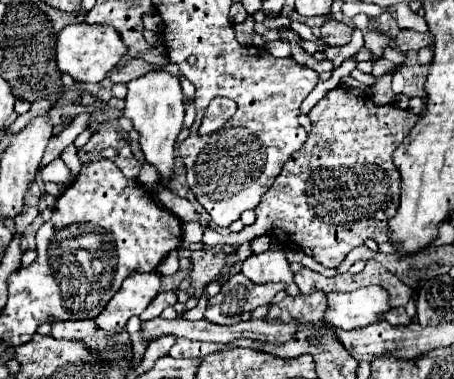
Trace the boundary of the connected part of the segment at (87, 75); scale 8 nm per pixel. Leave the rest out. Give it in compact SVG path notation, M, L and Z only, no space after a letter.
M77 22L61 30L57 40L57 66L77 82L101 82L105 74L125 56L125 44L113 26Z

